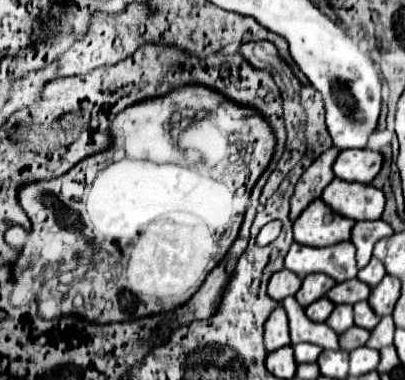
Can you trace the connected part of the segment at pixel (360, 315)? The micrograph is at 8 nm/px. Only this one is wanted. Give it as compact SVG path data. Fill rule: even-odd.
M367 300L363 302L357 302L355 304L355 324L365 328L365 330L373 330L377 324L379 324L379 316L373 312L373 308L369 306Z

